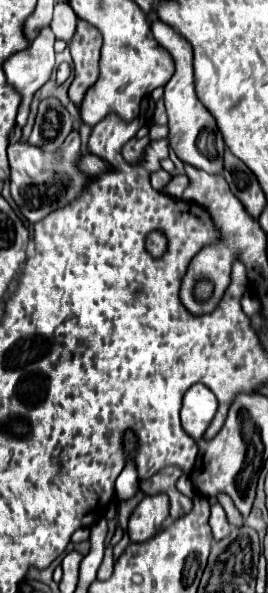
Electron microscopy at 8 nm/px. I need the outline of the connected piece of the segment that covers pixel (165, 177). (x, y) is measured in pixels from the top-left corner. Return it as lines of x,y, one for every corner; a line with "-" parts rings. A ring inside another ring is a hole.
160,170
160,172
154,172
150,180
152,180
152,184
154,184
154,188
156,188
156,190
164,190
164,188
170,184
172,174
170,174
170,172
166,172
166,170

